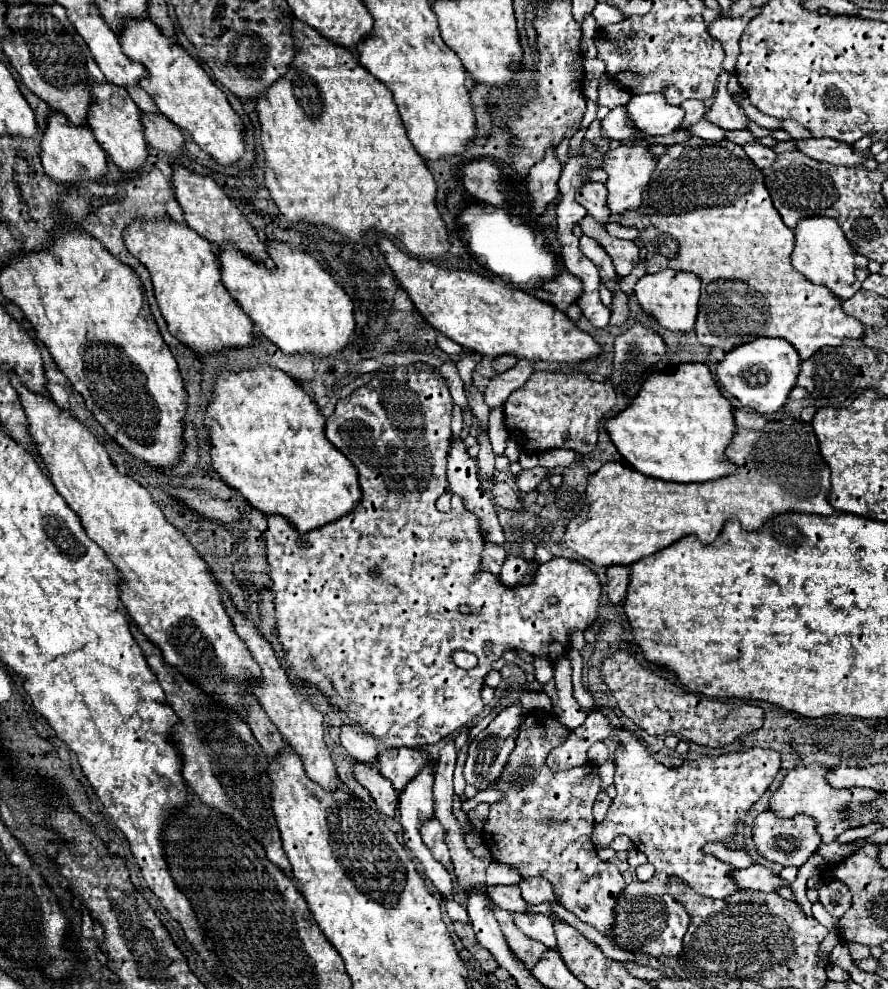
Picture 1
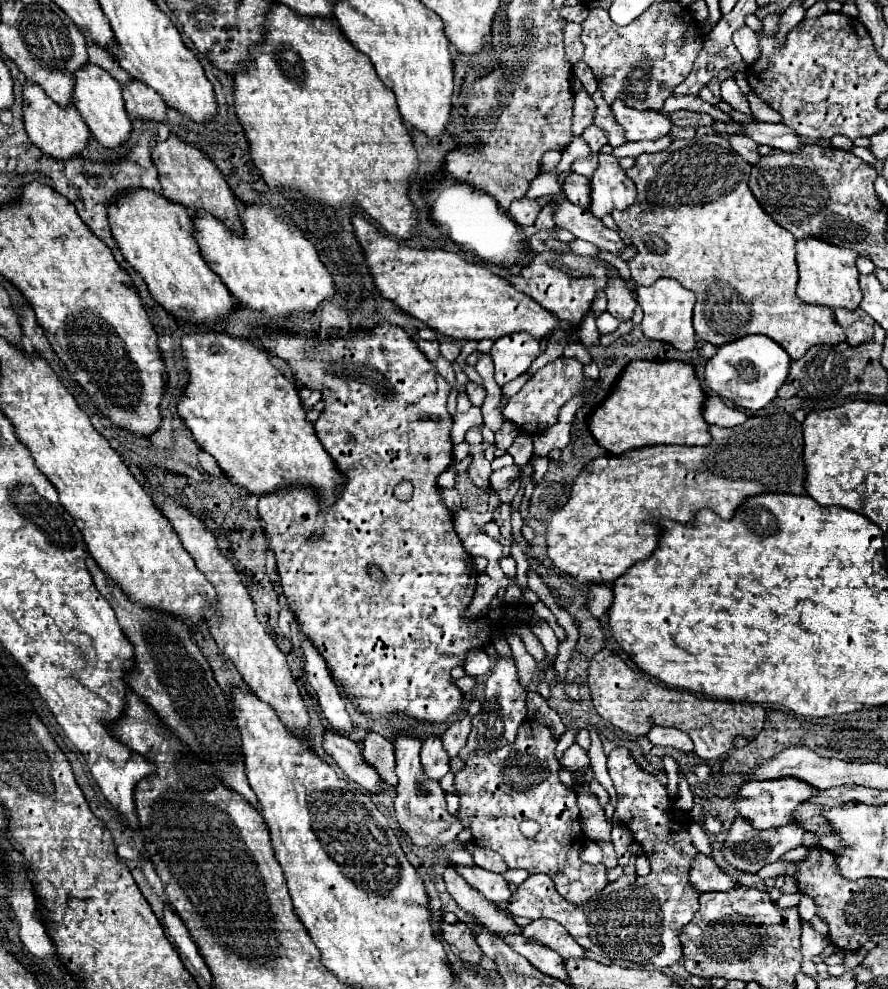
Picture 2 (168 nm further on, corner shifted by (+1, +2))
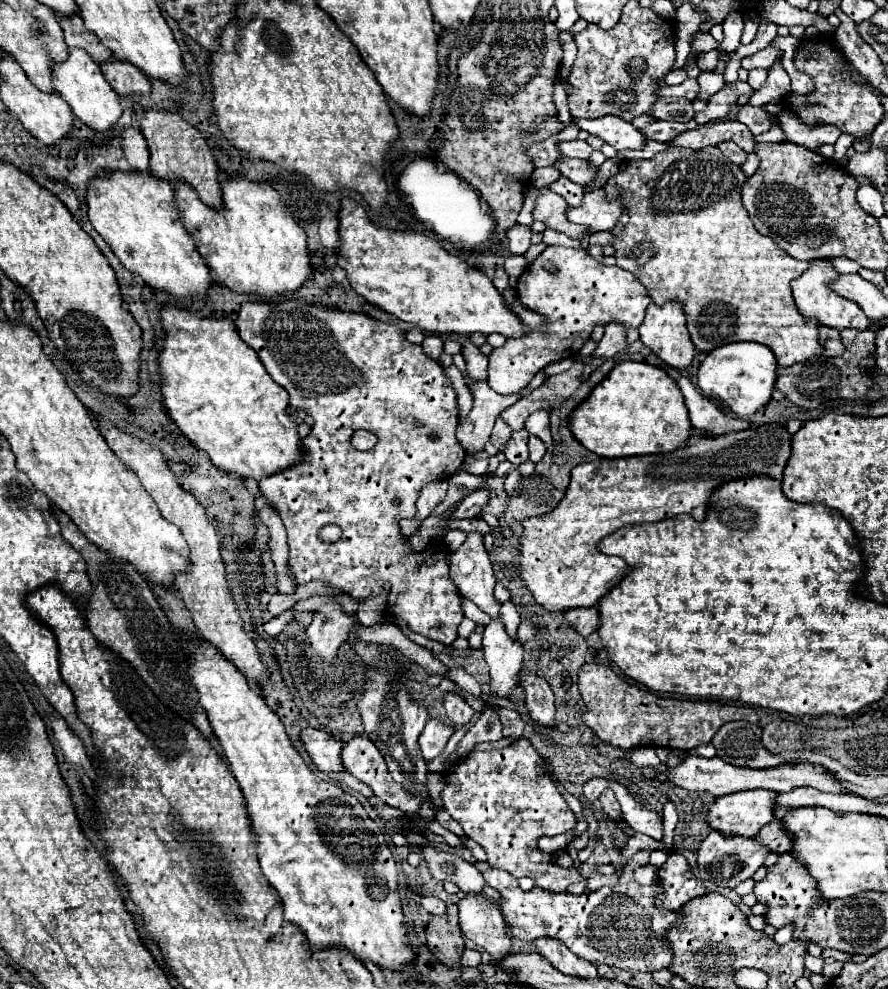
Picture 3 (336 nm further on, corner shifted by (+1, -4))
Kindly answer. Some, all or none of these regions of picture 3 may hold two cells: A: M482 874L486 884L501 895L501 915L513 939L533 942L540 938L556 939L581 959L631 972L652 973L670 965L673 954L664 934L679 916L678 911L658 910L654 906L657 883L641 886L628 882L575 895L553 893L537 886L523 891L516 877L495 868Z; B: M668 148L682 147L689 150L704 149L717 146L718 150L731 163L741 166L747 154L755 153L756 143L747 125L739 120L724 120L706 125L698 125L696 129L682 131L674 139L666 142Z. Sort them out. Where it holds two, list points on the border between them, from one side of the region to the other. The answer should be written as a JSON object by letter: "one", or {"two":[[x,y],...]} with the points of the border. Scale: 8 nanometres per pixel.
{"A":"one","B":{"two":[[715,145],[728,140],[740,146],[747,153]]}}

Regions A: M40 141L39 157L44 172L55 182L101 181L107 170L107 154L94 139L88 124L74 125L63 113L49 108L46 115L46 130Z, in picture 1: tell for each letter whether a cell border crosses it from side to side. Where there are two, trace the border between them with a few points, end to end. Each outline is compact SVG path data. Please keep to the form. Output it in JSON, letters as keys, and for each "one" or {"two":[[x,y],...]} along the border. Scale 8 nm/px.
{"A":"one"}

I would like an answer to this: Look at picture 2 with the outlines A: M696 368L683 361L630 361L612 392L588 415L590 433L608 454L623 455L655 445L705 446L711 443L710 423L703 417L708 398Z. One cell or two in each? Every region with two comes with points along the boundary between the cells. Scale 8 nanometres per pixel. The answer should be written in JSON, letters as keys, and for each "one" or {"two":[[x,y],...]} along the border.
{"A":"one"}

